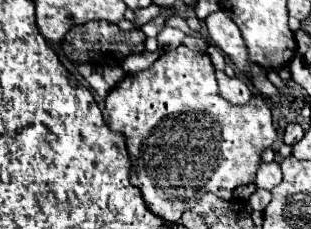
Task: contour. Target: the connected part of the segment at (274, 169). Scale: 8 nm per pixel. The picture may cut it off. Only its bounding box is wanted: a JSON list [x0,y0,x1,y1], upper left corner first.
[255,161,281,189]

